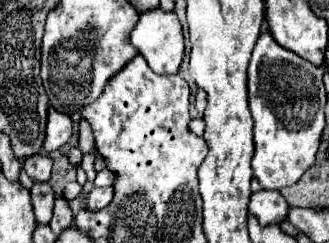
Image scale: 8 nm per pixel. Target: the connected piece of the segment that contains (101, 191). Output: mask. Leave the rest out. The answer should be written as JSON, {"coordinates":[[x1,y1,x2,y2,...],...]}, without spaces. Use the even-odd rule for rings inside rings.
{"coordinates":[[108,186,108,188,92,188,92,192,88,194,88,208,90,210,100,210,100,208,106,208,110,204,114,196,114,188]]}

